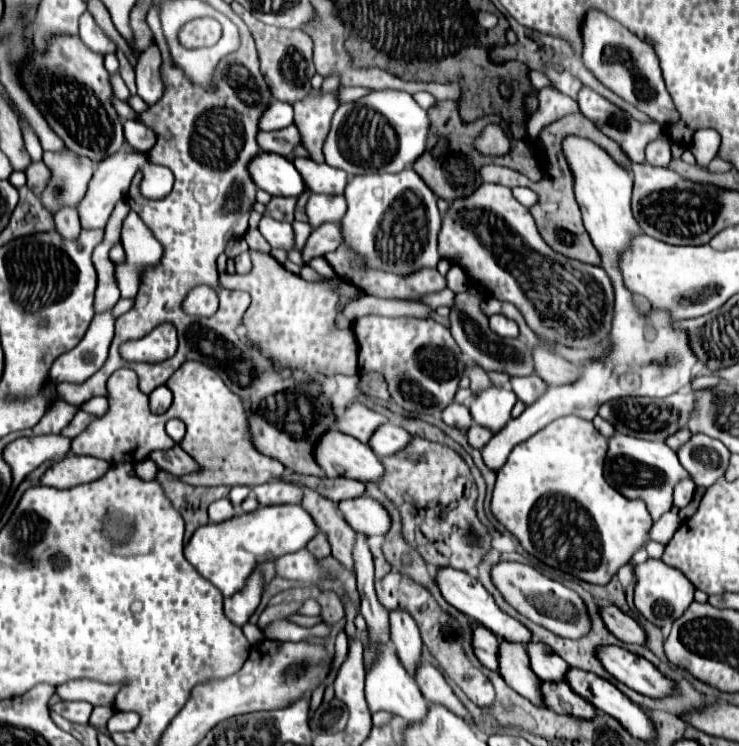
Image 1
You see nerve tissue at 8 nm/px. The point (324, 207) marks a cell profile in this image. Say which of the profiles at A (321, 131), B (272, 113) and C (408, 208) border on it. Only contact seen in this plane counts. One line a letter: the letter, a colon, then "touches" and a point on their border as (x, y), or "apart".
A: apart
B: apart
C: touches (346, 208)

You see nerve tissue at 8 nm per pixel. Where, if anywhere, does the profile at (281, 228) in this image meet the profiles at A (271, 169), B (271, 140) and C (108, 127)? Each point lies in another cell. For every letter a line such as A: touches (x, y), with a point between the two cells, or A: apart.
A: apart
B: apart
C: apart

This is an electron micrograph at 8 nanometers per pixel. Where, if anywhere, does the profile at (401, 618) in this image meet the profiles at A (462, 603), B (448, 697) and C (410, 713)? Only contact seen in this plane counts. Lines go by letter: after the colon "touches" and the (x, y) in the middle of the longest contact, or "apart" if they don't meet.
A: apart
B: touches (418, 668)
C: touches (400, 661)

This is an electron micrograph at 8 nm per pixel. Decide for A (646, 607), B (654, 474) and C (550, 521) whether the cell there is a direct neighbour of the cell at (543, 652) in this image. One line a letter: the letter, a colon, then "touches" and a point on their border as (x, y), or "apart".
A: apart
B: apart
C: apart

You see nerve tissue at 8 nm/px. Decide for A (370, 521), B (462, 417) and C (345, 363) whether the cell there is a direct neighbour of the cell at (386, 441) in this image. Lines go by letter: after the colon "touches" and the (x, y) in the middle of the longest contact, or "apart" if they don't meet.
A: apart
B: apart
C: apart

